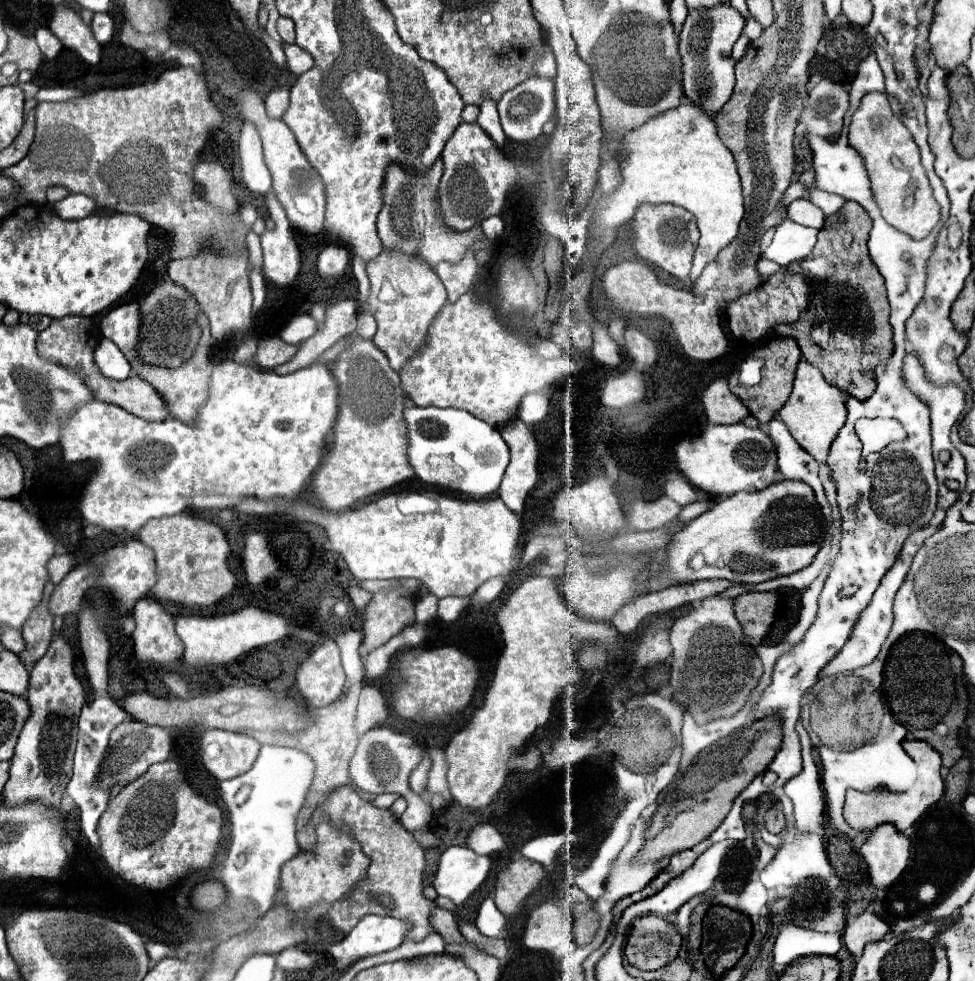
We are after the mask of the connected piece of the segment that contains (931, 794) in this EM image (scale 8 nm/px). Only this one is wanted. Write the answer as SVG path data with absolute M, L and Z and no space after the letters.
M904 740L902 748L906 750L906 754L914 760L920 762L920 780L916 784L922 786L914 786L906 792L884 792L884 788L876 788L872 792L856 792L856 790L848 790L846 794L846 802L844 802L844 820L850 824L850 828L858 830L858 832L870 832L874 828L878 828L880 824L896 824L896 828L900 828L900 832L904 832L906 828L910 828L934 802L940 800L942 792L944 792L944 782L940 776L940 754L926 742L922 740Z

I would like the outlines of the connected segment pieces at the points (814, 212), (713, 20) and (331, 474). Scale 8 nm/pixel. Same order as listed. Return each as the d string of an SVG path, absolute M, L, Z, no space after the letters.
M798 198L788 206L788 218L812 228L822 228L824 224L824 212L806 198Z
M726 2L716 8L702 8L688 14L684 28L680 32L678 52L684 62L682 72L682 88L684 96L704 108L710 114L716 114L724 102L732 96L734 90L734 66L736 60L732 58L732 46L740 38L744 28L744 18Z
M354 336L350 348L336 358L332 372L340 388L340 410L334 424L334 444L314 474L312 490L324 508L340 512L362 498L414 478L414 472L406 452L408 428L402 416L404 394L400 378L390 368L384 352L372 340Z

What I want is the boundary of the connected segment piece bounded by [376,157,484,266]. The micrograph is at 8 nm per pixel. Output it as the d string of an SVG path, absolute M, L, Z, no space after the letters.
M442 157L436 160L436 164L432 164L432 168L428 168L428 172L408 172L408 168L400 168L400 164L388 164L388 172L384 178L384 208L380 210L376 224L384 248L418 254L430 266L436 266L442 260L462 260L468 244L482 240L484 232L480 226L460 234L448 232L436 216L436 190L443 171Z

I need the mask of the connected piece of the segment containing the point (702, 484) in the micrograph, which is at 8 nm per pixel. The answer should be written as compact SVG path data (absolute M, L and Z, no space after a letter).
M706 424L698 438L682 440L676 446L676 468L696 490L714 498L724 498L736 492L764 490L770 486L778 470L774 450L772 440L760 428L746 428L744 424Z

